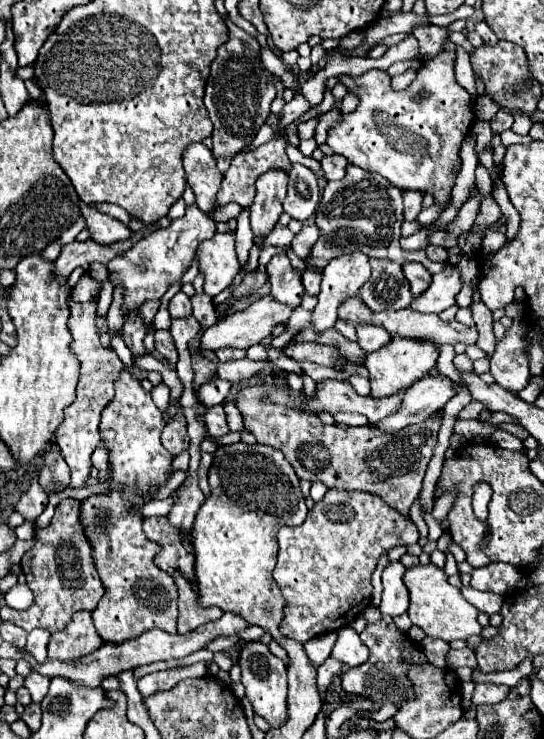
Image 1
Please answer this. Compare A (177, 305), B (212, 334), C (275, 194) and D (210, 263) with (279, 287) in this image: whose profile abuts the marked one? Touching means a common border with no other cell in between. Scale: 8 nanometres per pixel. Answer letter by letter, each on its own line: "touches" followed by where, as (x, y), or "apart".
A: apart
B: touches (281, 302)
C: apart
D: apart

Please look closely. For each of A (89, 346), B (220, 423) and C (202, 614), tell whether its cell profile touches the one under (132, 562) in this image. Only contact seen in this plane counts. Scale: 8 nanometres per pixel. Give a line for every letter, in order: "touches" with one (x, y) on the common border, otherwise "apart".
A: touches (108, 402)
B: apart
C: touches (176, 601)

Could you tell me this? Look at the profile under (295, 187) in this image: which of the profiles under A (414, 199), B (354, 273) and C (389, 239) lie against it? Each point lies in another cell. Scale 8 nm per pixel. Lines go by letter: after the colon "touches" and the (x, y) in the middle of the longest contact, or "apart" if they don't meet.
A: apart
B: apart
C: touches (319, 202)

